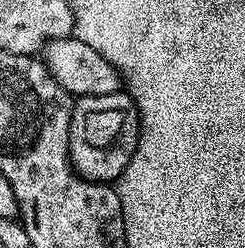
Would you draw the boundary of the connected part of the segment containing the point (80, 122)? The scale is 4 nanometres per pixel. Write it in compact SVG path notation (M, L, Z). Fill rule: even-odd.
M128 92L77 98L69 112L69 163L73 165L73 171L89 182L116 183L135 152L140 131L141 122L137 119L137 109Z

